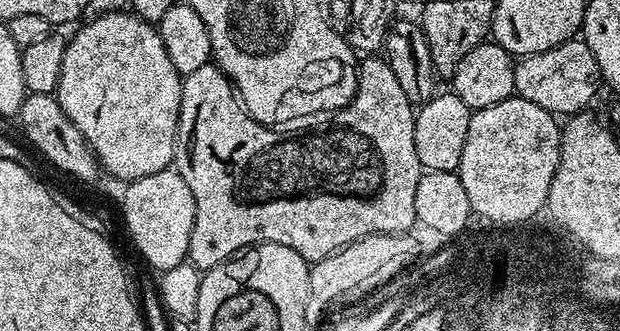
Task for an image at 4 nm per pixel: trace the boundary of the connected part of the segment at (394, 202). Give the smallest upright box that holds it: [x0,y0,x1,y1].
[174,54,422,270]

